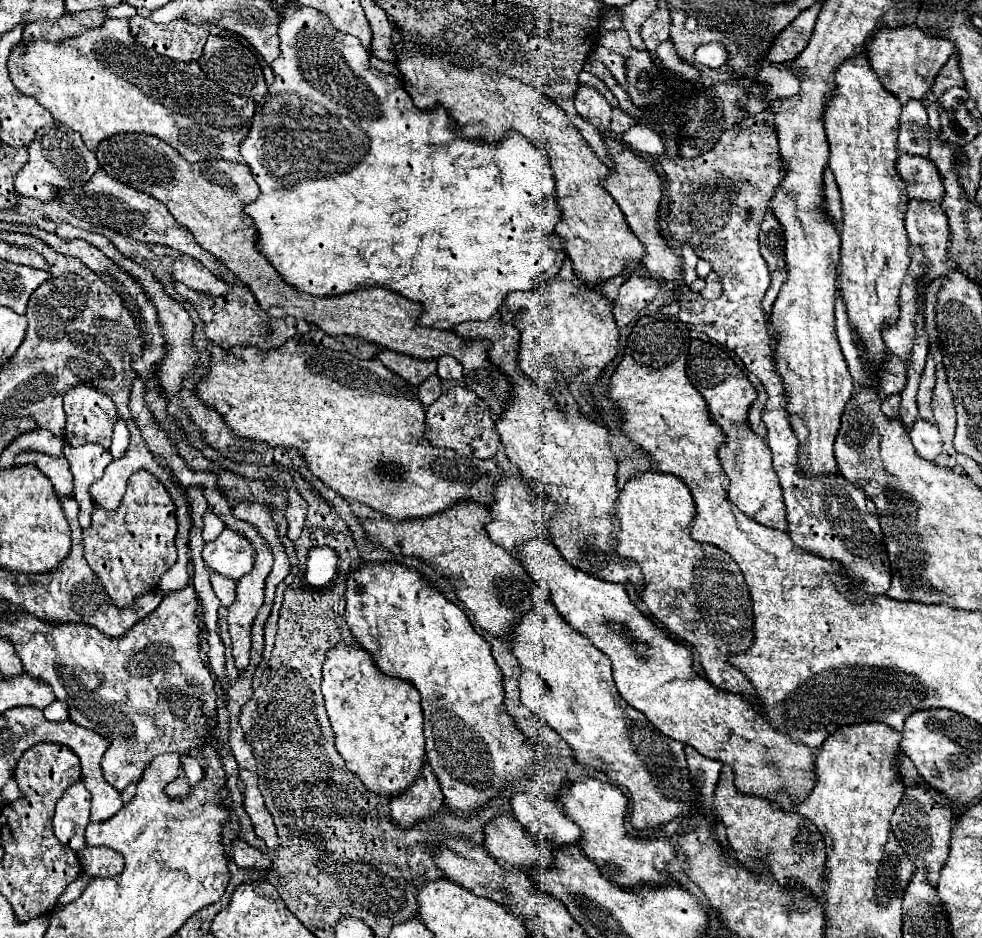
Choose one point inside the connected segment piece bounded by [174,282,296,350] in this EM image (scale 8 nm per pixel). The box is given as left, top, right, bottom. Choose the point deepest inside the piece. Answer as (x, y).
(236, 318)

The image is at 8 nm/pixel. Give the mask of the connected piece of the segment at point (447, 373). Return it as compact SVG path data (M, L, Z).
M452 356L438 358L438 376L442 380L460 380L462 378L462 364Z

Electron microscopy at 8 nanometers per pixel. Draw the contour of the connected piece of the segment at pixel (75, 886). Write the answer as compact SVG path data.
M82 874L76 882L72 882L72 884L58 896L58 906L68 904L68 902L72 902L76 896L80 896L80 892L84 890L84 886L86 886L88 880L90 880L90 876L88 876L88 874Z

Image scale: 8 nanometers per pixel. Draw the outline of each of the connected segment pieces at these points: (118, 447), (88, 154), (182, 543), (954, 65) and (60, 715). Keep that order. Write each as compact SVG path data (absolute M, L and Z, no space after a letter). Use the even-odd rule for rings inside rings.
M118 418L114 424L114 438L112 438L112 446L110 446L110 454L114 460L124 456L124 452L128 450L128 442L130 442L130 432L128 432L124 420Z
M52 124L52 128L42 128L36 134L36 140L28 146L30 160L28 164L16 174L16 192L28 198L36 198L42 202L56 200L56 188L76 188L84 186L92 174L98 170L98 160L92 150L84 146L80 134L64 128L64 124Z
M178 524L176 548L178 548L178 560L160 580L160 590L162 592L180 590L190 580L190 576L188 576L188 540L186 540L186 536L182 536L182 524Z
M954 52L948 62L942 66L942 70L938 72L936 80L934 80L934 86L932 86L932 92L936 98L940 98L940 94L944 94L944 90L948 90L950 86L964 86L964 76L960 72L960 64L958 64L958 54Z
M54 700L50 706L46 706L44 710L44 718L50 722L60 722L60 720L68 720L68 708L64 702Z

